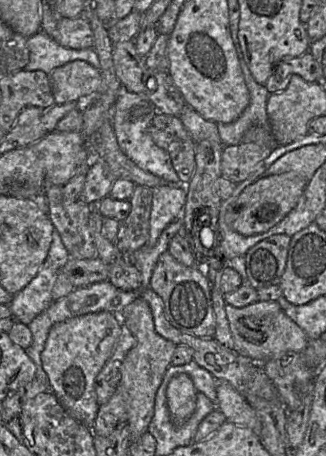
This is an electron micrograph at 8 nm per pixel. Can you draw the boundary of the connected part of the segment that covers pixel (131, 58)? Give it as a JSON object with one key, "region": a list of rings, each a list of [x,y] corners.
{"region":[[[133,40],[113,44],[113,64],[116,76],[126,90],[139,95],[150,91],[142,82],[145,58],[137,53]]]}

